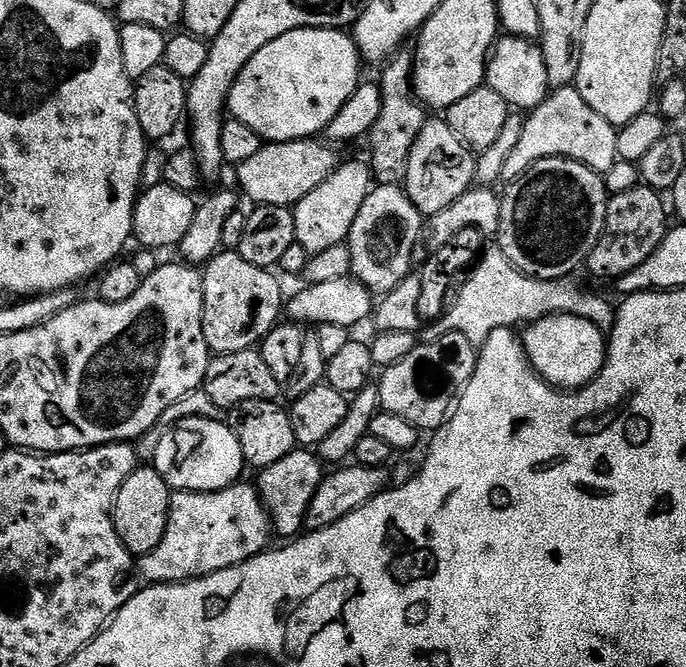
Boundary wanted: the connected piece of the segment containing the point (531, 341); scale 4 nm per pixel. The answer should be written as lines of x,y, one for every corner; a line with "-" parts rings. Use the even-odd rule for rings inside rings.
550,315
536,320
523,331
522,343
528,363
537,375
552,387
566,392
592,383
601,372
607,356
607,339
603,329
577,315

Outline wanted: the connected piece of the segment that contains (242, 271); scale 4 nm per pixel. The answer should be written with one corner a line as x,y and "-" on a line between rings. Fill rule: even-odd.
221,250
203,265
202,275
202,326
209,353
225,356
247,348
255,349
266,334
281,323
286,295
269,269
246,262
239,251

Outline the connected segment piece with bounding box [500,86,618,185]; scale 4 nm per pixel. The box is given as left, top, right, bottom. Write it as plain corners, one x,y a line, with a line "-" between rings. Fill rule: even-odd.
574,86
552,88
547,98
524,116
522,134
506,158
506,170
502,170
500,180
510,185
530,166
542,162
542,158
566,158
582,162
601,174
608,172
618,159
617,125
606,122
598,110
590,110
586,98

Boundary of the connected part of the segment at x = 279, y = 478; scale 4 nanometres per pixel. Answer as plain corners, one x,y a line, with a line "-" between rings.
303,446
286,454
286,458
282,458
282,462
274,462
274,466
263,469
259,473
260,501
264,503
264,508
268,512
275,535
277,532
280,536
288,536
284,538
296,538
305,531
304,519
306,510
310,510
310,498
314,498
314,494
318,494
318,488
325,475
326,468
320,457
316,455
315,451

